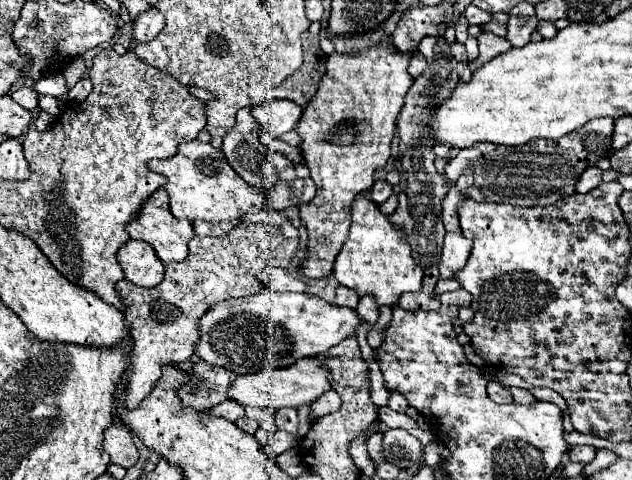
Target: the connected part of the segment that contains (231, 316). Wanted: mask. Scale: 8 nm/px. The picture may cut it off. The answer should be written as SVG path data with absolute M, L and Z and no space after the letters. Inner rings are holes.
M262 288L254 296L246 298L228 298L222 304L216 304L200 318L200 340L194 344L194 352L208 364L222 366L234 374L250 374L262 368L284 368L294 364L300 358L312 358L326 352L334 344L342 342L346 336L356 334L360 318L350 308L330 306L328 302L312 294L294 294L294 292L274 292Z

